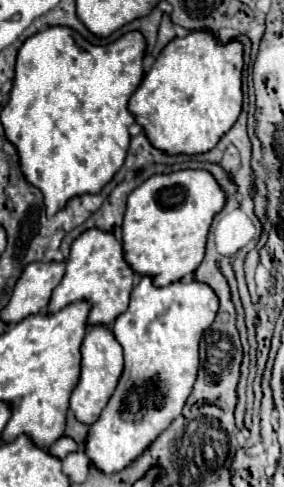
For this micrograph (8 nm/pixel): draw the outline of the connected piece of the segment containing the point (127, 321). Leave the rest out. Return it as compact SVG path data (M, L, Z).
M142 277L132 289L128 311L112 325L112 333L124 349L124 371L108 405L88 431L86 453L96 469L122 471L182 413L200 365L198 343L216 311L216 293L194 279L154 287L150 277Z

